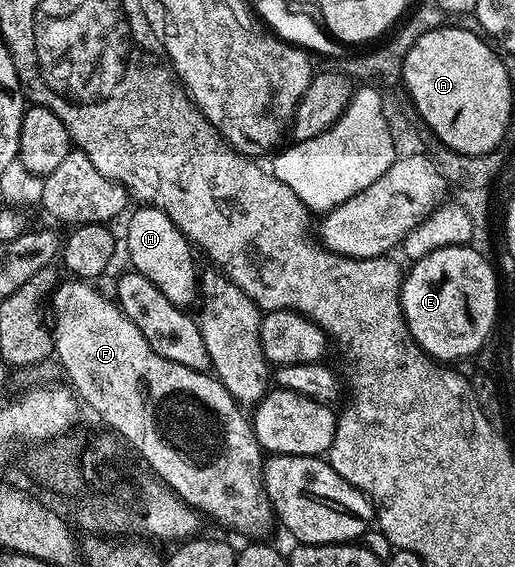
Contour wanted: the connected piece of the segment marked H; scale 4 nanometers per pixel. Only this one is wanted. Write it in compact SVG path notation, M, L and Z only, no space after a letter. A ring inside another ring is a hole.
M138 207L134 214L131 212L125 218L126 221L126 253L130 256L133 272L144 275L156 287L160 287L160 291L164 291L164 295L168 295L168 299L173 305L179 307L190 307L195 304L196 292L199 290L200 283L196 278L196 269L194 273L194 259L190 255L192 250L191 242L186 240L186 236L176 227L176 223L172 223L172 219L168 219L168 215L164 215L153 207Z

